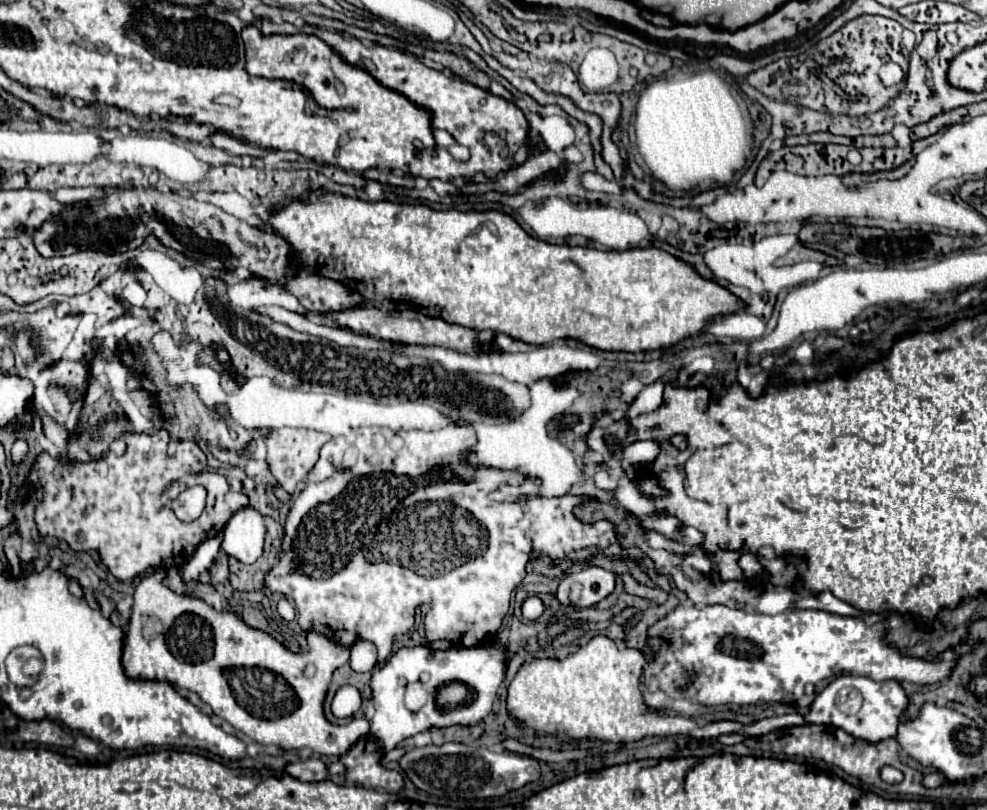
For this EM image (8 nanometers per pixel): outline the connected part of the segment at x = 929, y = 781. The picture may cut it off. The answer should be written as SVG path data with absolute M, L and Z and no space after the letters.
M933 772L933 774L927 774L927 776L923 778L923 786L925 786L925 788L939 788L939 786L943 786L943 784L949 784L949 780L947 780L941 772Z

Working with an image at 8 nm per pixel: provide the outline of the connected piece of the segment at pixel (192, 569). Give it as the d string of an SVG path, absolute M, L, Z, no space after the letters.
M221 534L215 536L215 538L211 538L211 540L205 540L205 542L195 550L195 556L193 556L187 564L183 564L183 568L181 568L183 580L187 580L187 578L197 578L199 574L209 572L211 566L213 566L213 558L215 558L219 546L221 546Z

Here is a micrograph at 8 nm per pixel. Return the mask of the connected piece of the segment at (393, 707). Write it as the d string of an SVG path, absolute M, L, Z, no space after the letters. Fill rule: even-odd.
M415 646L415 648L401 648L397 650L381 670L373 672L371 688L373 688L373 704L375 704L375 716L371 720L371 734L379 742L381 752L393 750L399 742L405 738L411 738L419 732L427 732L431 728L449 728L455 724L461 726L475 726L483 722L489 714L493 714L493 702L497 696L497 690L503 682L505 674L505 652L501 648L451 648L451 650L431 650L427 646ZM411 682L421 682L421 686L427 690L427 702L419 712L411 712L405 708L405 688Z

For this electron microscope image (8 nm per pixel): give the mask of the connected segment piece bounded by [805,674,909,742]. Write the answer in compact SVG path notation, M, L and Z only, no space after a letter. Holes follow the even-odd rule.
M843 674L843 676L837 676L831 684L825 686L825 690L821 694L817 694L817 698L813 700L811 708L809 708L809 714L805 716L805 722L807 724L827 724L827 718L833 726L837 728L843 728L847 734L855 736L855 738L863 738L867 742L881 742L881 740L887 740L887 738L893 738L897 736L897 726L901 722L901 716L905 714L909 706L909 698L905 694L905 690L901 688L899 682L895 680L883 680L883 682L875 682L867 676L855 676L855 674ZM843 686L853 686L857 688L861 694L863 694L863 706L857 714L849 716L849 714L843 714L837 706L835 706L835 698L837 698L837 692L843 688Z

